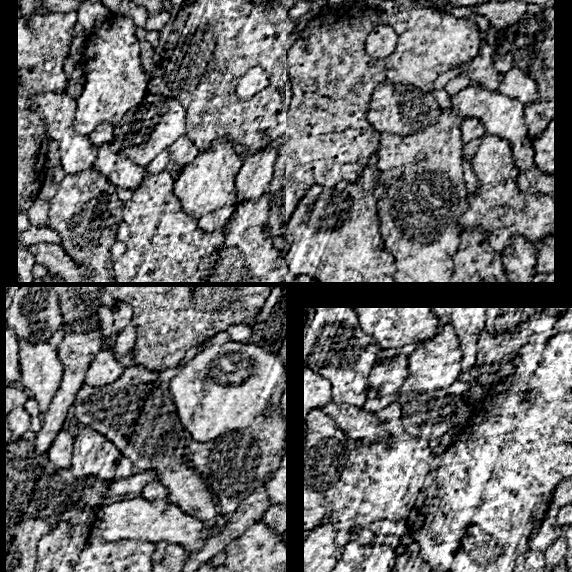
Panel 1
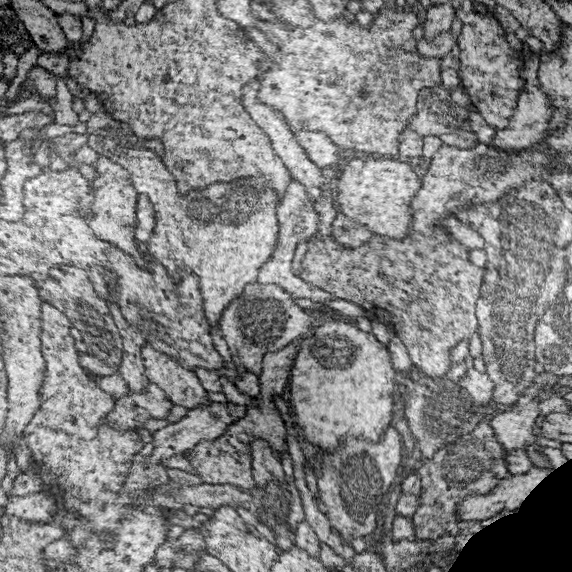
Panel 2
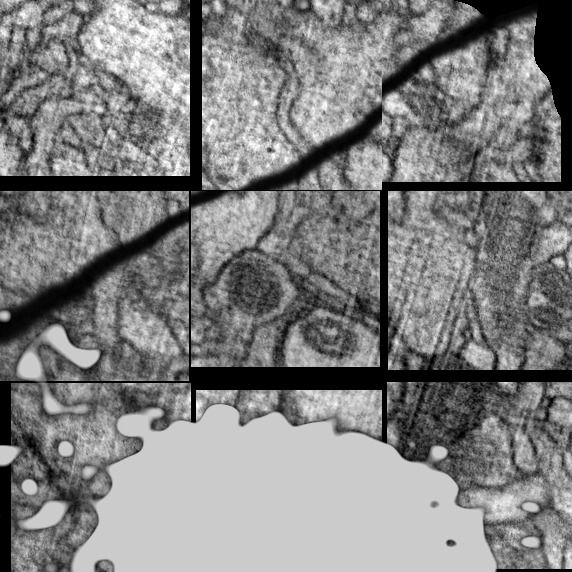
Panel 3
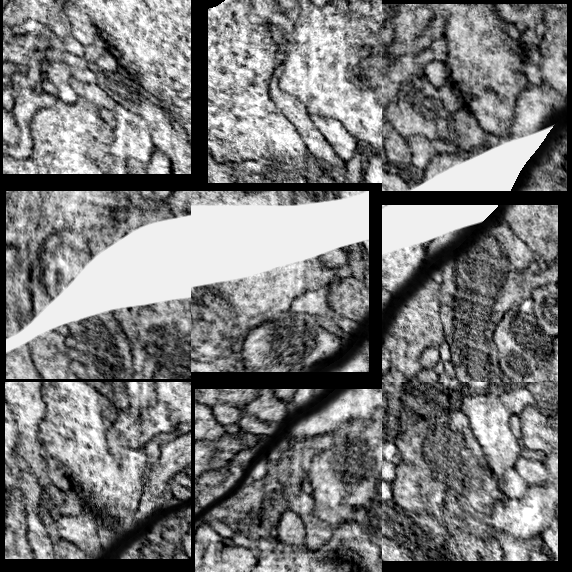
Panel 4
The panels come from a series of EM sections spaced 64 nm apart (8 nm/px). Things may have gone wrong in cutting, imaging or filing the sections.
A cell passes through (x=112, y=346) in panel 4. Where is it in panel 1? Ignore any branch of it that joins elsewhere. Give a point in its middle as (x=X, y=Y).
(x=476, y=269)

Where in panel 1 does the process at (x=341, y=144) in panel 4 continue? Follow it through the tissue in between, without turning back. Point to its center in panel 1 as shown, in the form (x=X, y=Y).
(x=251, y=181)

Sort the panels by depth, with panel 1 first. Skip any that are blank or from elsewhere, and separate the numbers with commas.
1, 3, 2, 4

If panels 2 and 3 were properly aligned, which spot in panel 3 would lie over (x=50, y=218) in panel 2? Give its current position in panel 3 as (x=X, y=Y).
(x=78, y=220)

